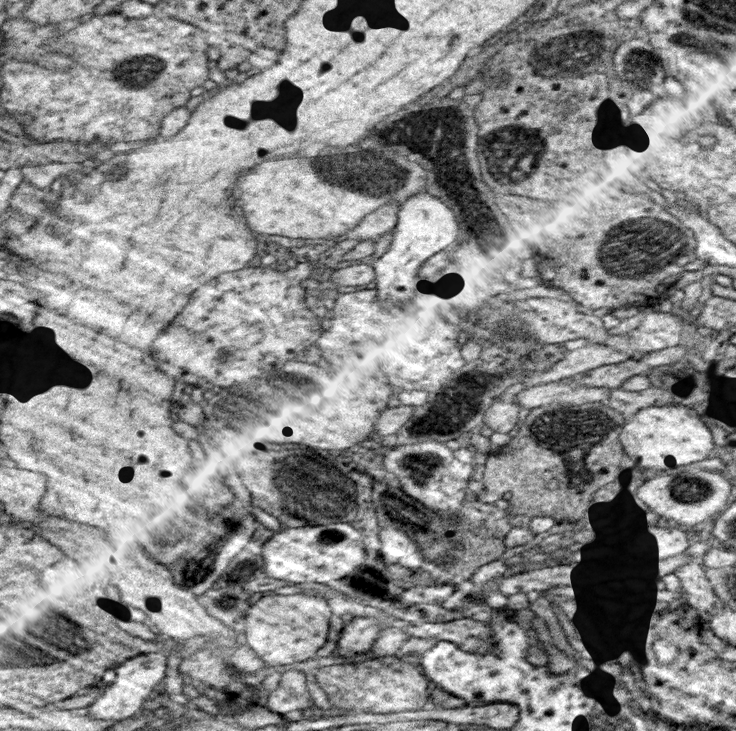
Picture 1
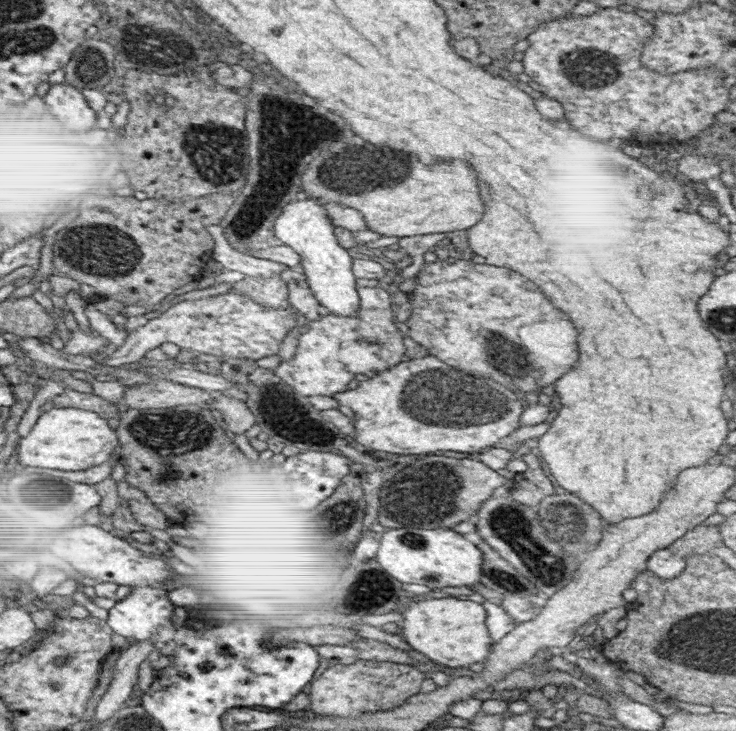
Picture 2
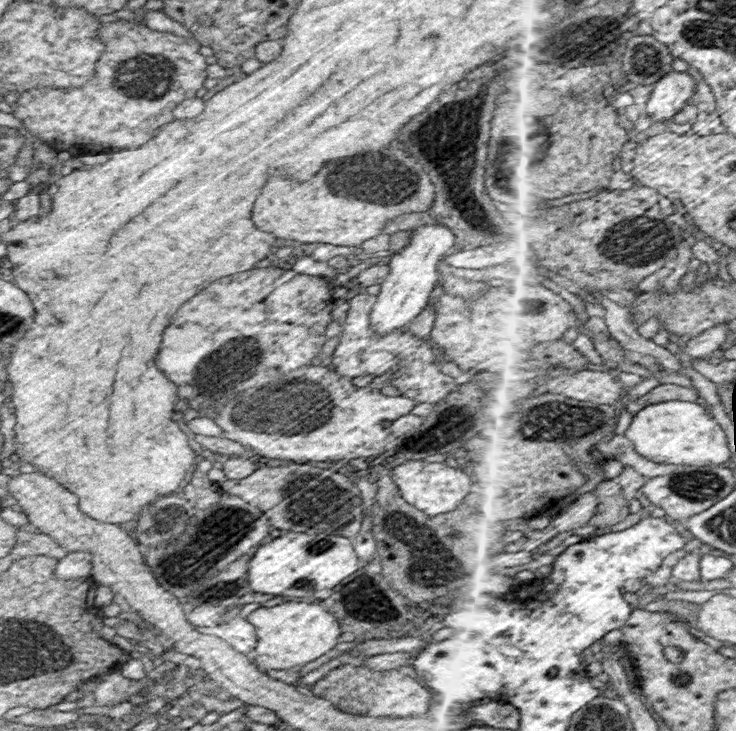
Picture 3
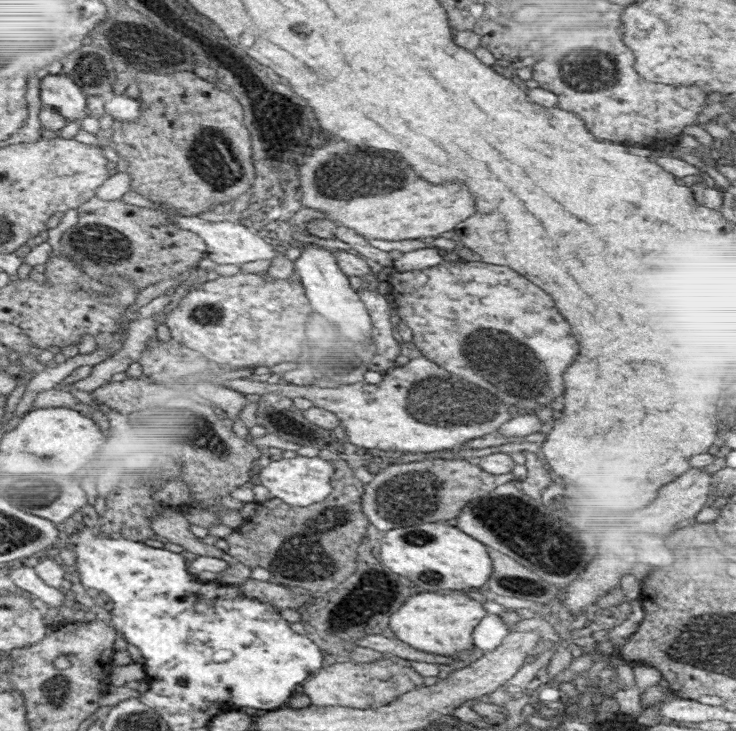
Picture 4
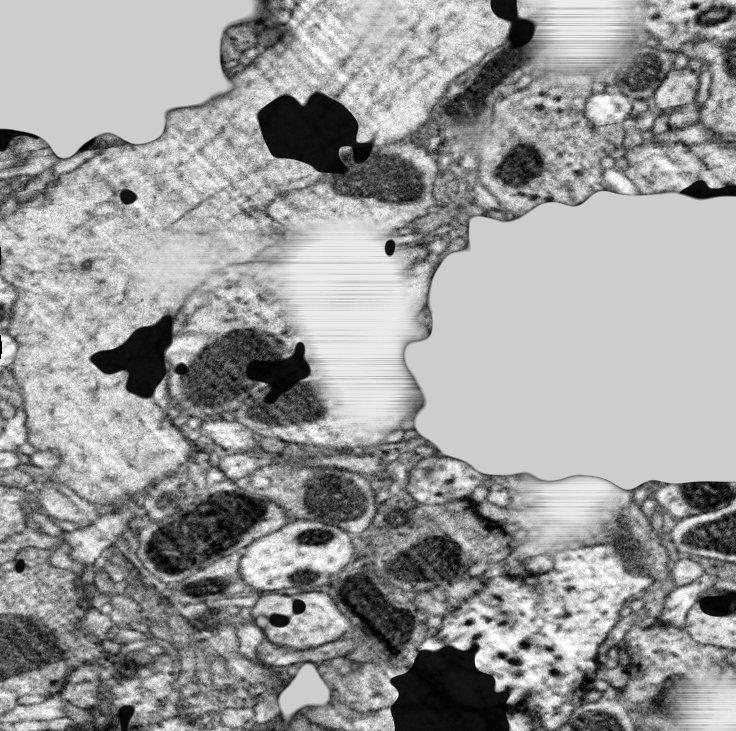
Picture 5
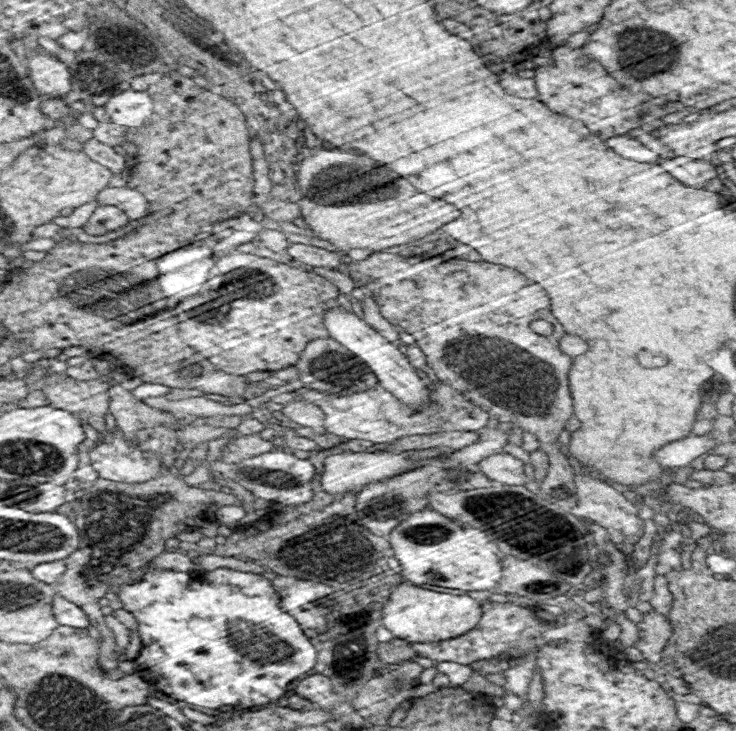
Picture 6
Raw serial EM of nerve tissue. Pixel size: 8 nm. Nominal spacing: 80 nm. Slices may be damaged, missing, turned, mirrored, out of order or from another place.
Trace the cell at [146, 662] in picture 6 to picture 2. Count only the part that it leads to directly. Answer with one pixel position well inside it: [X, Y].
[242, 673]

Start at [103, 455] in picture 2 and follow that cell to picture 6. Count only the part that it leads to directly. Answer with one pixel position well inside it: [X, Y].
[42, 443]

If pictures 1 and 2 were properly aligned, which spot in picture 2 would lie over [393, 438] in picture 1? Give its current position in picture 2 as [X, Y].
[348, 443]

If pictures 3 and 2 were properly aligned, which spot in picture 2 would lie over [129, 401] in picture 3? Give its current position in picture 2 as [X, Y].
[605, 394]

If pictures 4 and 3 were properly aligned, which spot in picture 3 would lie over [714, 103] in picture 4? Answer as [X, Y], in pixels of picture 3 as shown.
[20, 110]

